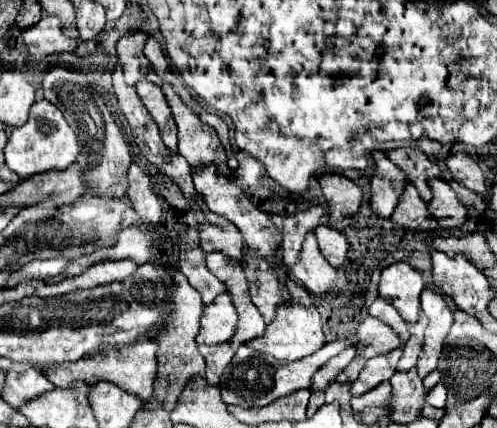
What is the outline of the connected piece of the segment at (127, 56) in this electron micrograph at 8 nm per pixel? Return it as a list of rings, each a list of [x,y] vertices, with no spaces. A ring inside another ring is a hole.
[[[130,32],[124,34],[118,42],[116,42],[116,54],[118,60],[122,64],[124,70],[124,80],[134,86],[140,78],[148,78],[154,84],[162,84],[162,78],[154,72],[154,68],[150,66],[148,58],[142,54],[142,48],[146,44],[146,34],[144,32]]]

